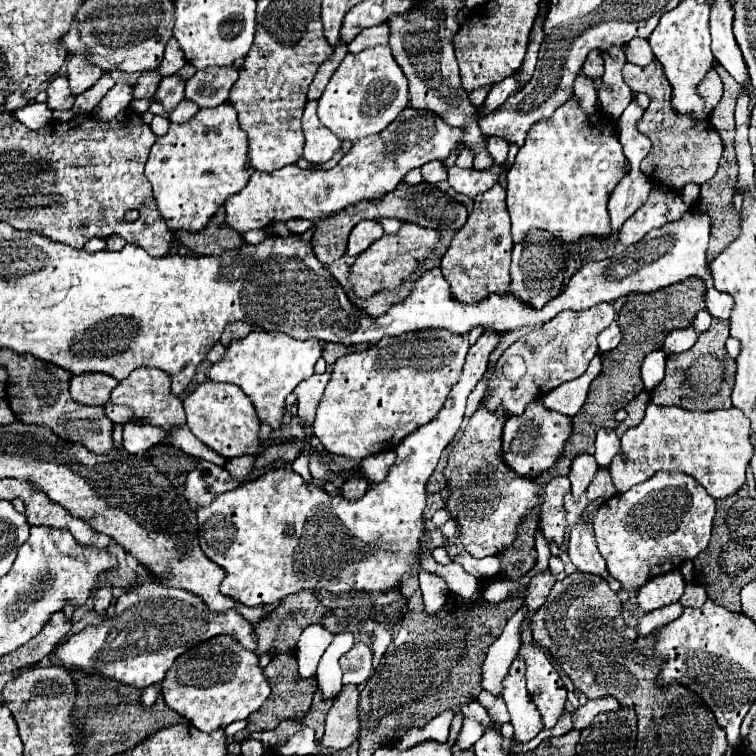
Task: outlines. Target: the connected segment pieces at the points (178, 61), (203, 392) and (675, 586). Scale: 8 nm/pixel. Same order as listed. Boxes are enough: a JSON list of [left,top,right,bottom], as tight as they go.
[[158,40,186,76],[184,380,262,460],[638,570,684,612]]

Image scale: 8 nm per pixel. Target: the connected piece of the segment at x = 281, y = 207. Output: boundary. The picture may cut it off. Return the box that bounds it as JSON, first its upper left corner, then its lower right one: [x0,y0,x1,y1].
[225,108,460,234]

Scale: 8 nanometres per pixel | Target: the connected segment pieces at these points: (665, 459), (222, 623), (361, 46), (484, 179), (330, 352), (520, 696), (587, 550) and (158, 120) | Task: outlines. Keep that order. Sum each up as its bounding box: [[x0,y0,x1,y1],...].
[[608,402,754,498],[54,572,254,688],[348,24,390,54],[448,164,506,198],[322,344,370,364],[502,656,544,742],[568,520,608,578],[150,114,170,136]]

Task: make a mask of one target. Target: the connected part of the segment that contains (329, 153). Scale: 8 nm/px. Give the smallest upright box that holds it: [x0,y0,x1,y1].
[302,102,342,164]

